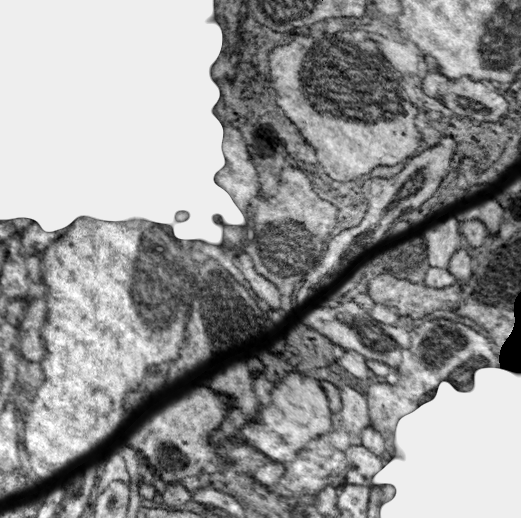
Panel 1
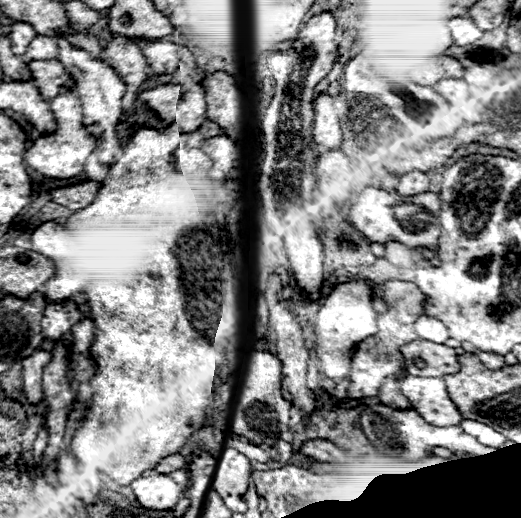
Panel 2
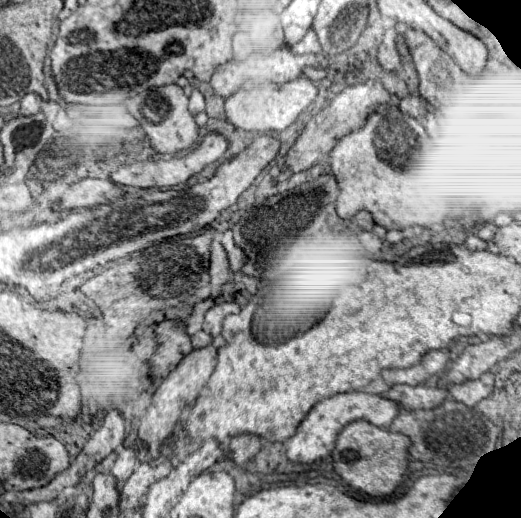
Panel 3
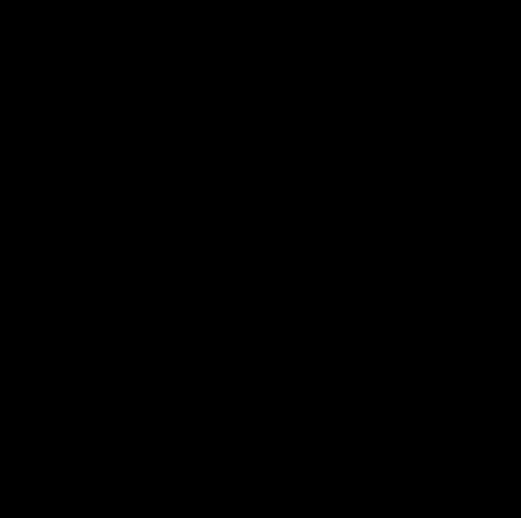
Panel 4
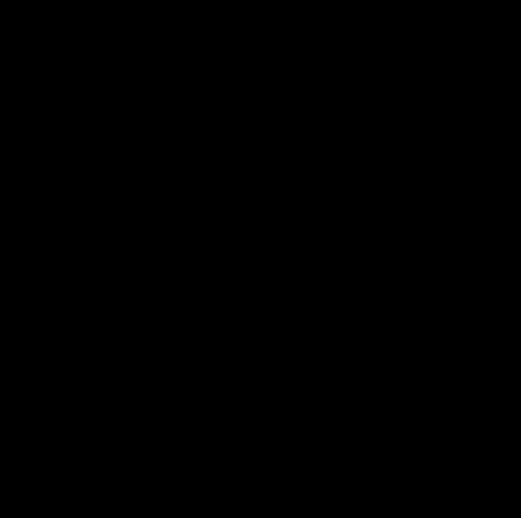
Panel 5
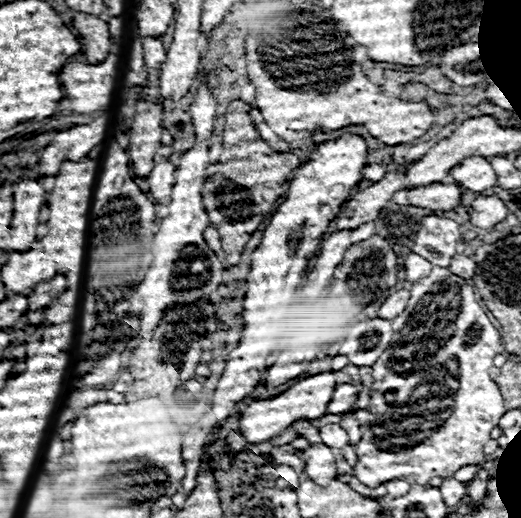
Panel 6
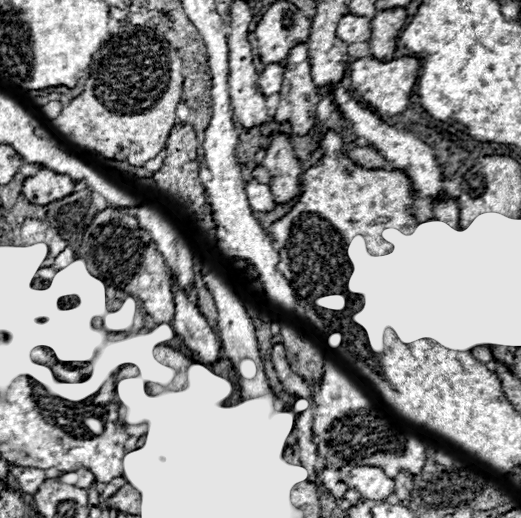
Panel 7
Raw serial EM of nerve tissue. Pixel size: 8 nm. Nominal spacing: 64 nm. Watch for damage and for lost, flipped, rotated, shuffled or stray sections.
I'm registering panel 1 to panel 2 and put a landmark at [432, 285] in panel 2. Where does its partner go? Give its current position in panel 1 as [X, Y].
[382, 404]

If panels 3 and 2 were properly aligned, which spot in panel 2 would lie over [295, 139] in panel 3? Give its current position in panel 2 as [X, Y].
[299, 334]

